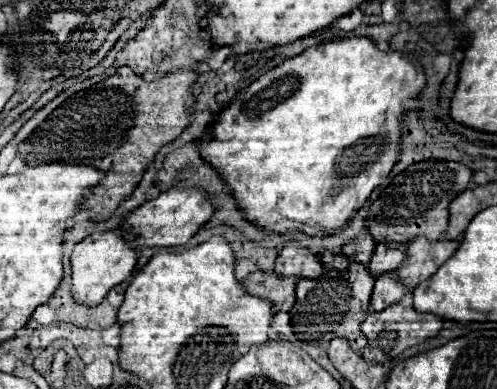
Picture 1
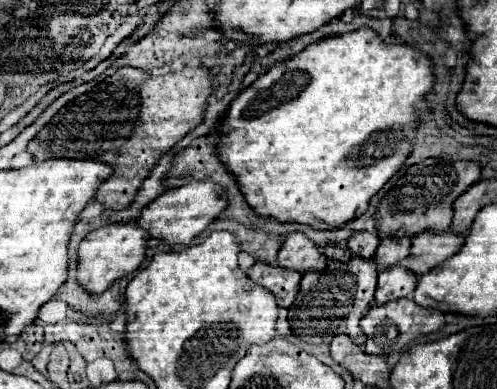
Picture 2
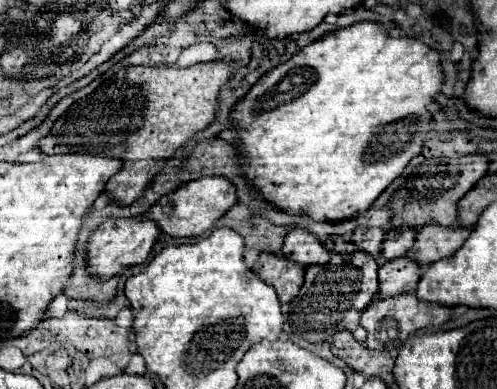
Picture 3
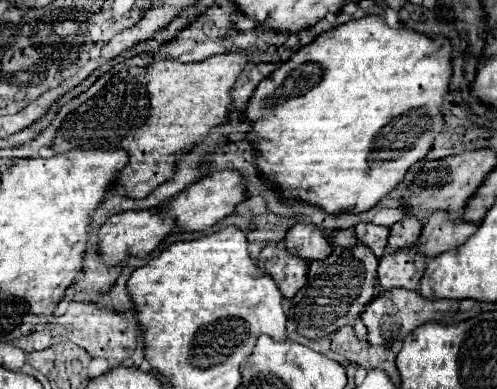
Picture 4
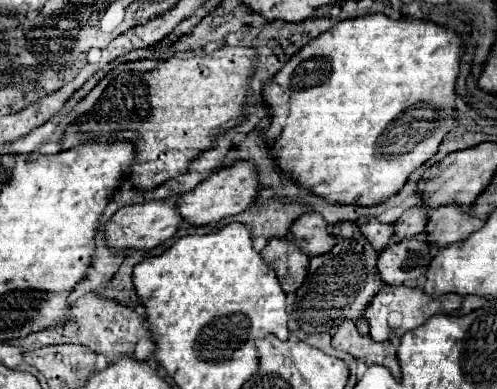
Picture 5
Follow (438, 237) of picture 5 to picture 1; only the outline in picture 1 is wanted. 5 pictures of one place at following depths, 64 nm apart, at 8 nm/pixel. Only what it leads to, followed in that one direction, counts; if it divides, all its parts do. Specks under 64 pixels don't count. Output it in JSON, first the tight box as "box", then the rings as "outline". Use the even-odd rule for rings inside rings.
{"box":[396,236,458,290],"outline":[[[424,236],[412,240],[406,250],[406,258],[396,270],[400,280],[408,284],[410,290],[414,290],[422,280],[430,278],[440,264],[444,264],[458,248],[458,242],[450,240],[438,240],[438,242],[428,242]]]}

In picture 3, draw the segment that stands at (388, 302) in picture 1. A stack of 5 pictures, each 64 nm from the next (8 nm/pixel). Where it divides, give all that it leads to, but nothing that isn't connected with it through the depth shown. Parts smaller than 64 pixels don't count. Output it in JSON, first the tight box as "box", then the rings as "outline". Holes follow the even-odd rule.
{"box":[378,258,422,298],"outline":[[[396,258],[392,262],[386,262],[378,270],[380,298],[396,296],[400,292],[414,292],[418,286],[420,274],[422,274],[422,268],[408,258]]]}

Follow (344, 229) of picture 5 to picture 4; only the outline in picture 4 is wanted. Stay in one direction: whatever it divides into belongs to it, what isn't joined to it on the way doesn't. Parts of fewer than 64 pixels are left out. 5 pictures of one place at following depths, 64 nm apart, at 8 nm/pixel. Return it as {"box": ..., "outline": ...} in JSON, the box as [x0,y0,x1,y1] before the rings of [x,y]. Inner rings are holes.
{"box":[324,230,358,248],"outline":[[[332,230],[324,234],[332,246],[342,246],[342,248],[354,248],[358,244],[356,236],[352,230]]]}

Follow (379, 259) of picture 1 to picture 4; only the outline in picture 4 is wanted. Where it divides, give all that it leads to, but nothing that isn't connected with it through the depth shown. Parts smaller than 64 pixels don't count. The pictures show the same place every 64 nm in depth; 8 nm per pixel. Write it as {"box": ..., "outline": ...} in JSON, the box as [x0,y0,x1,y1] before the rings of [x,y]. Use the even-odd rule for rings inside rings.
{"box":[386,216,422,252],"outline":[[[404,216],[390,228],[386,252],[396,252],[400,248],[406,248],[408,244],[416,244],[420,232],[422,232],[422,222],[414,220],[412,216]]]}

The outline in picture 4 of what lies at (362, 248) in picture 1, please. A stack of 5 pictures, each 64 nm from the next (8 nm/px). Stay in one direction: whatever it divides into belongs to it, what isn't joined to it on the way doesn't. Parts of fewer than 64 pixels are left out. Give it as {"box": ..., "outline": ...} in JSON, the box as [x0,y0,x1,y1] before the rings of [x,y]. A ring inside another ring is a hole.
{"box":[354,224,390,258],"outline":[[[358,224],[354,232],[356,232],[356,238],[376,254],[376,258],[384,256],[384,250],[388,244],[388,232],[390,232],[388,228],[376,226],[376,224]]]}

